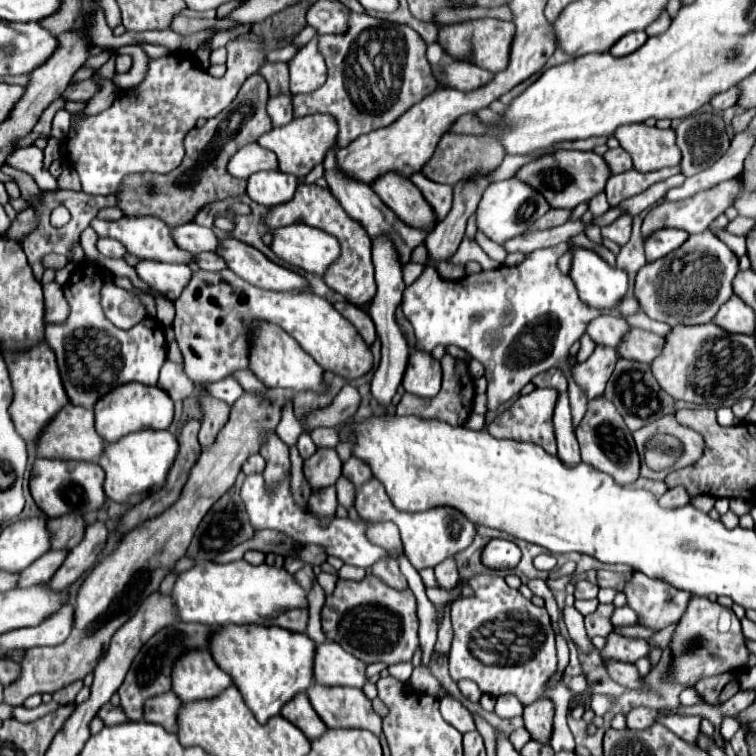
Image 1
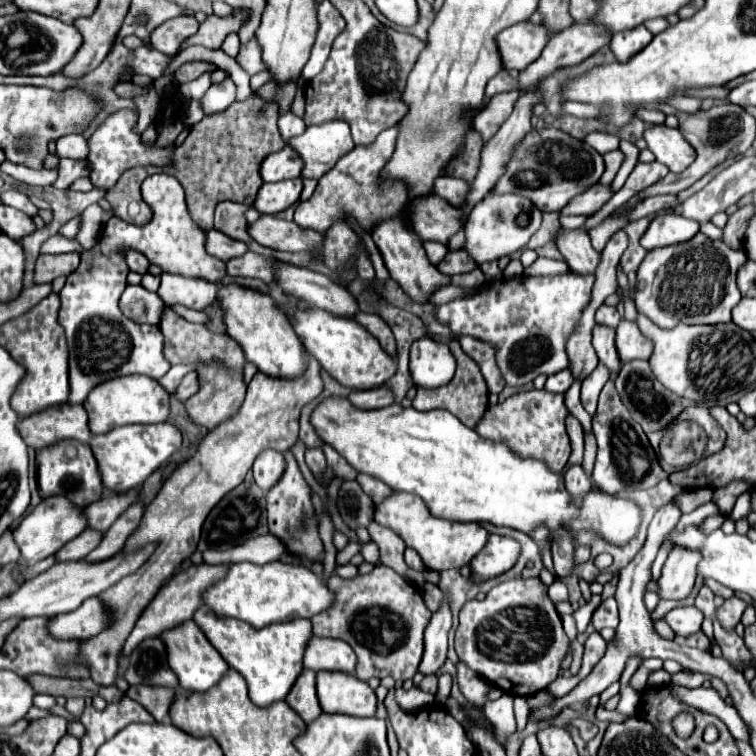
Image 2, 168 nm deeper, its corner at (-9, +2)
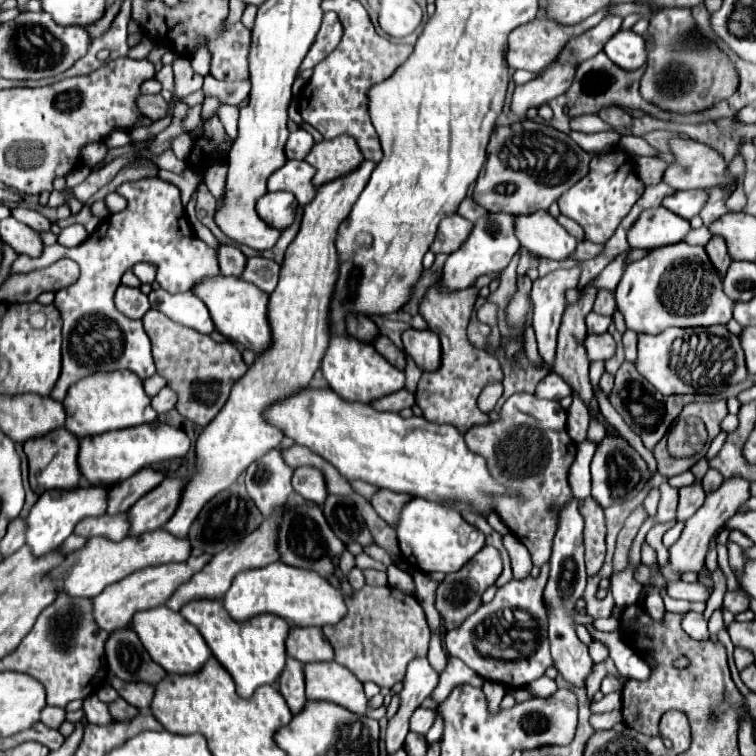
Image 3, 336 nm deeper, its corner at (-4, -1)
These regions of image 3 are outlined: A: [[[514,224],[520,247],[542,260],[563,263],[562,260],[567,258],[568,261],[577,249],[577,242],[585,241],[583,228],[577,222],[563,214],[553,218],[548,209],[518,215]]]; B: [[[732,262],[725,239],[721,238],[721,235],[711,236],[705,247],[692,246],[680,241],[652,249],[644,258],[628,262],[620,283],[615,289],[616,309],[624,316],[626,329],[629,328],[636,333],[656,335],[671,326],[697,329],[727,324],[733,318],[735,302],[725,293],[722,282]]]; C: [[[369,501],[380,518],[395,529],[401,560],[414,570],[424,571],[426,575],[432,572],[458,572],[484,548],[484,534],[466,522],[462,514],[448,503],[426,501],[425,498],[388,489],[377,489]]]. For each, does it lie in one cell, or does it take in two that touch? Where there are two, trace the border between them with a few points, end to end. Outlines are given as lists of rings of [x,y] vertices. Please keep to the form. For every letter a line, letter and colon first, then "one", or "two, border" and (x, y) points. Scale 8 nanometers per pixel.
A: two, border (557, 219), (567, 231), (577, 241)
B: two, border (705, 247), (705, 253), (711, 265), (722, 277)
C: two, border (412, 497), (398, 514), (398, 522), (395, 528)

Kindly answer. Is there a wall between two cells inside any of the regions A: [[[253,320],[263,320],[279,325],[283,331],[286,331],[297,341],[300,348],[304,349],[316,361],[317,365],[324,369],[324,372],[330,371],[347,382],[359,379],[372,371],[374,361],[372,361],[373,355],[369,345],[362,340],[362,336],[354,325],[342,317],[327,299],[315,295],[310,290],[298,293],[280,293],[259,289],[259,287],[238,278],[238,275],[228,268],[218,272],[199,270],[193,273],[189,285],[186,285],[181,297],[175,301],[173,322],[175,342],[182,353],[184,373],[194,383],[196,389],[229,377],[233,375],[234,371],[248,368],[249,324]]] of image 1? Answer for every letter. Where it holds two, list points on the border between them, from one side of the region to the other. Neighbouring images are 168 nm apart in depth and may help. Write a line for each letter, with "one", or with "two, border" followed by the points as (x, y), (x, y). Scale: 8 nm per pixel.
A: one

